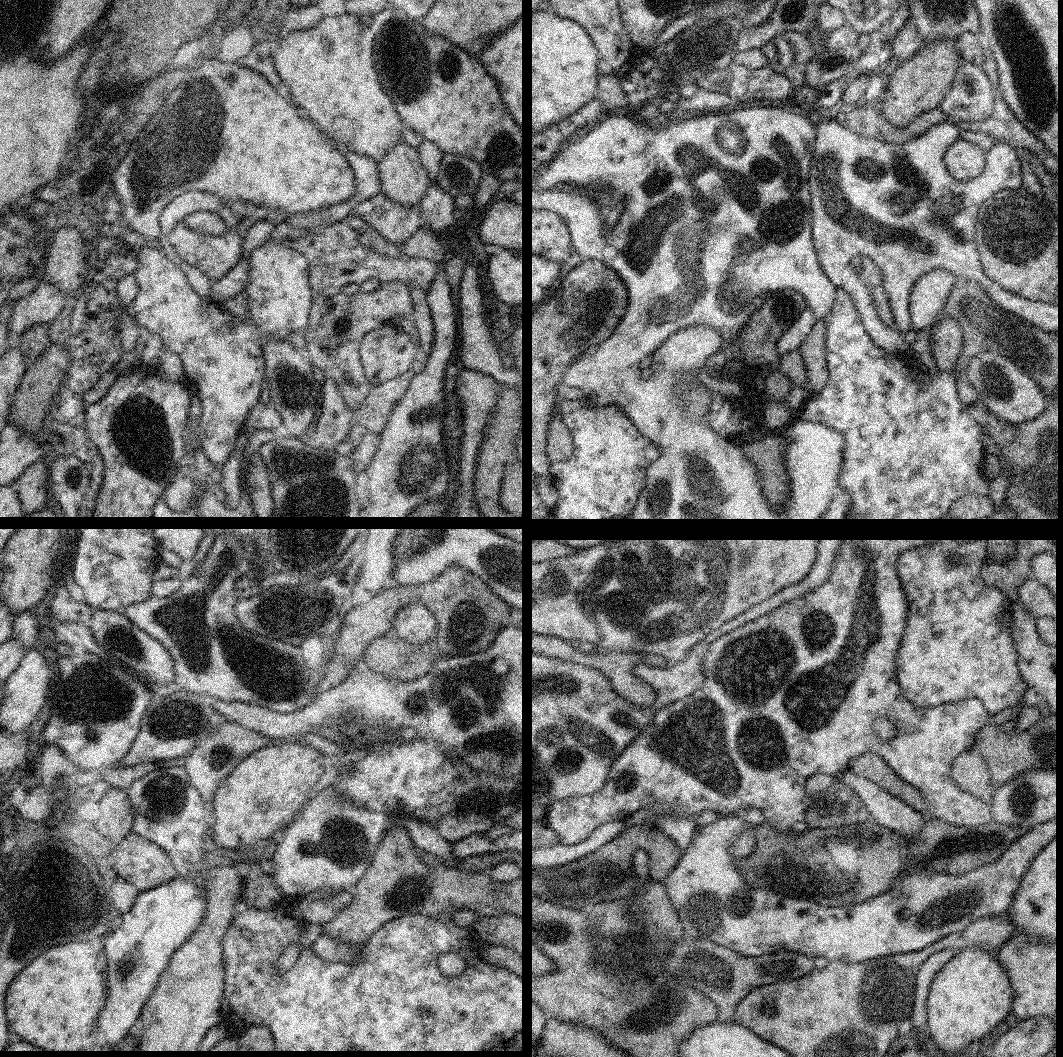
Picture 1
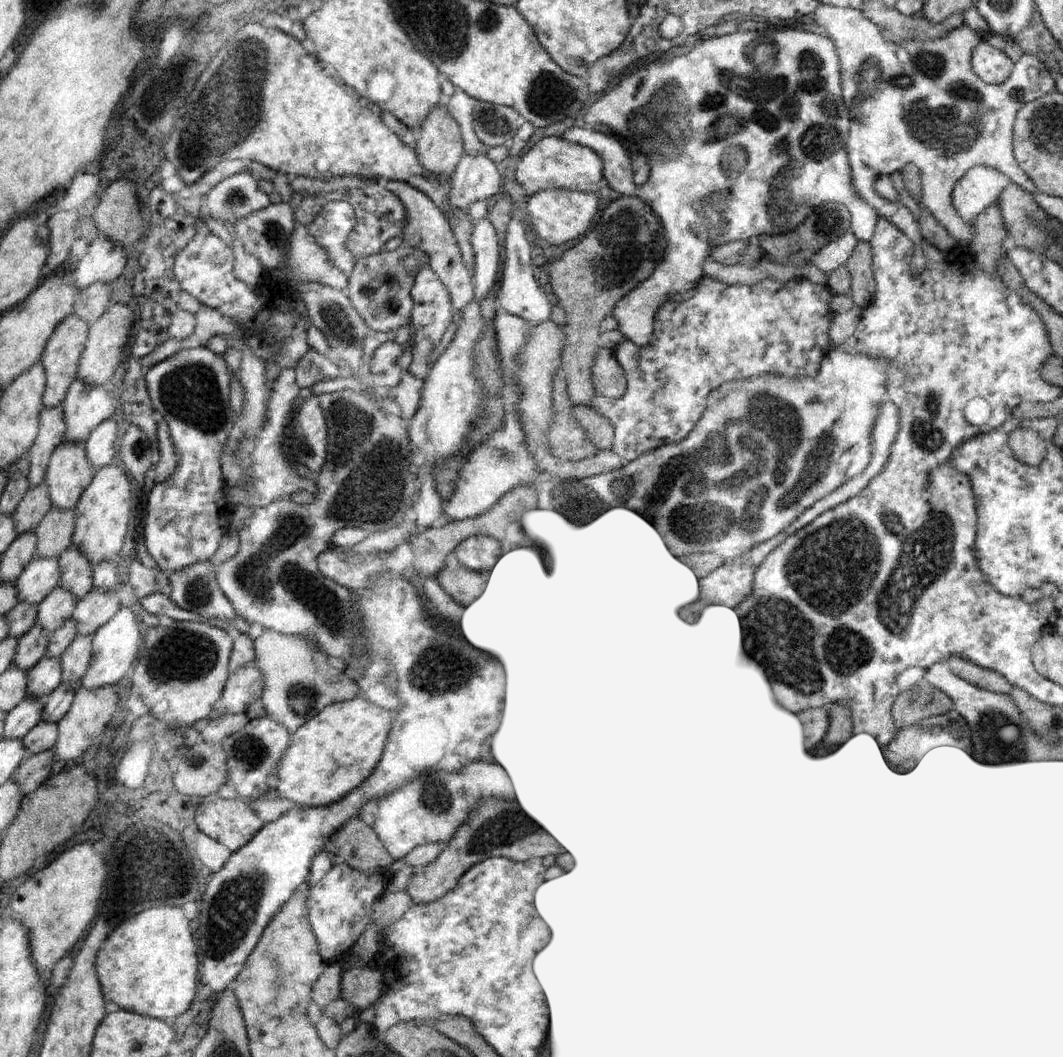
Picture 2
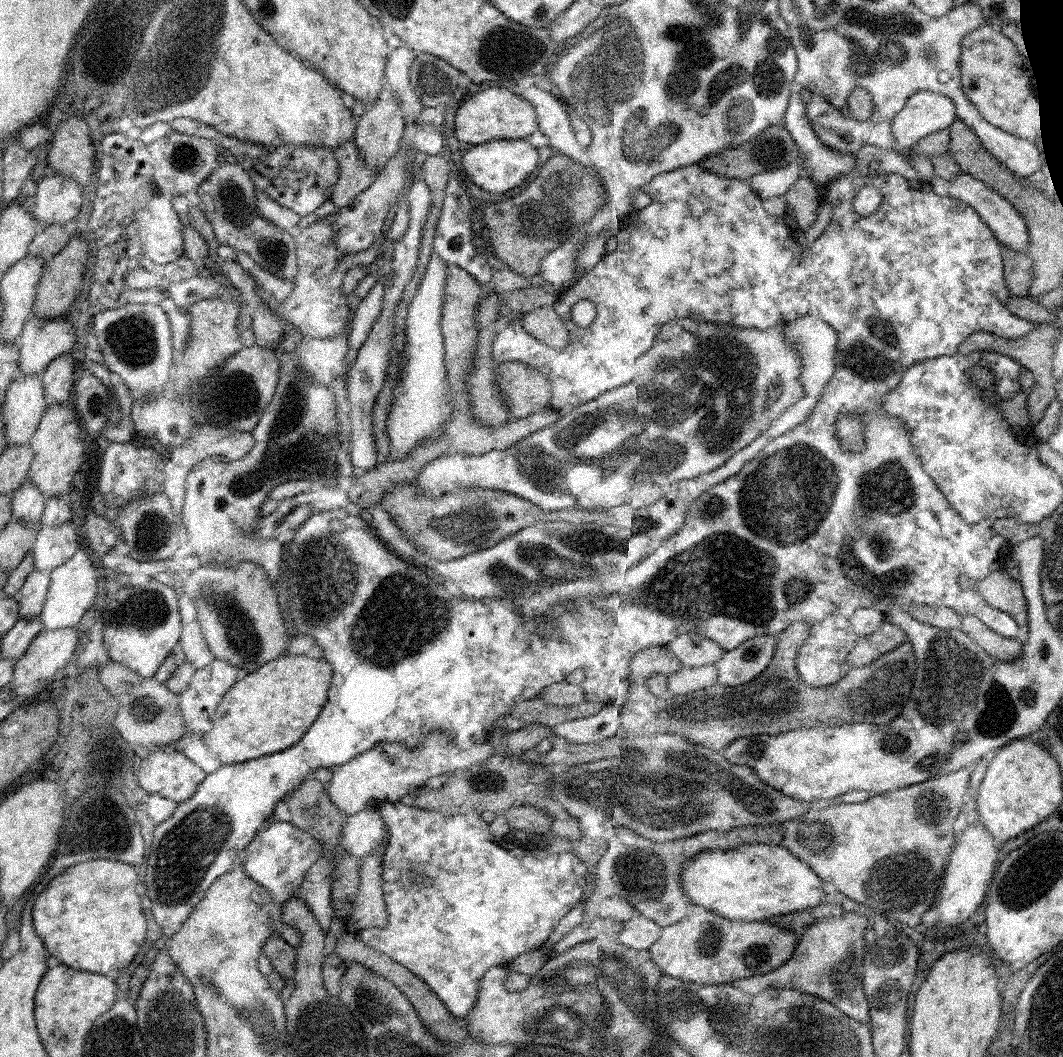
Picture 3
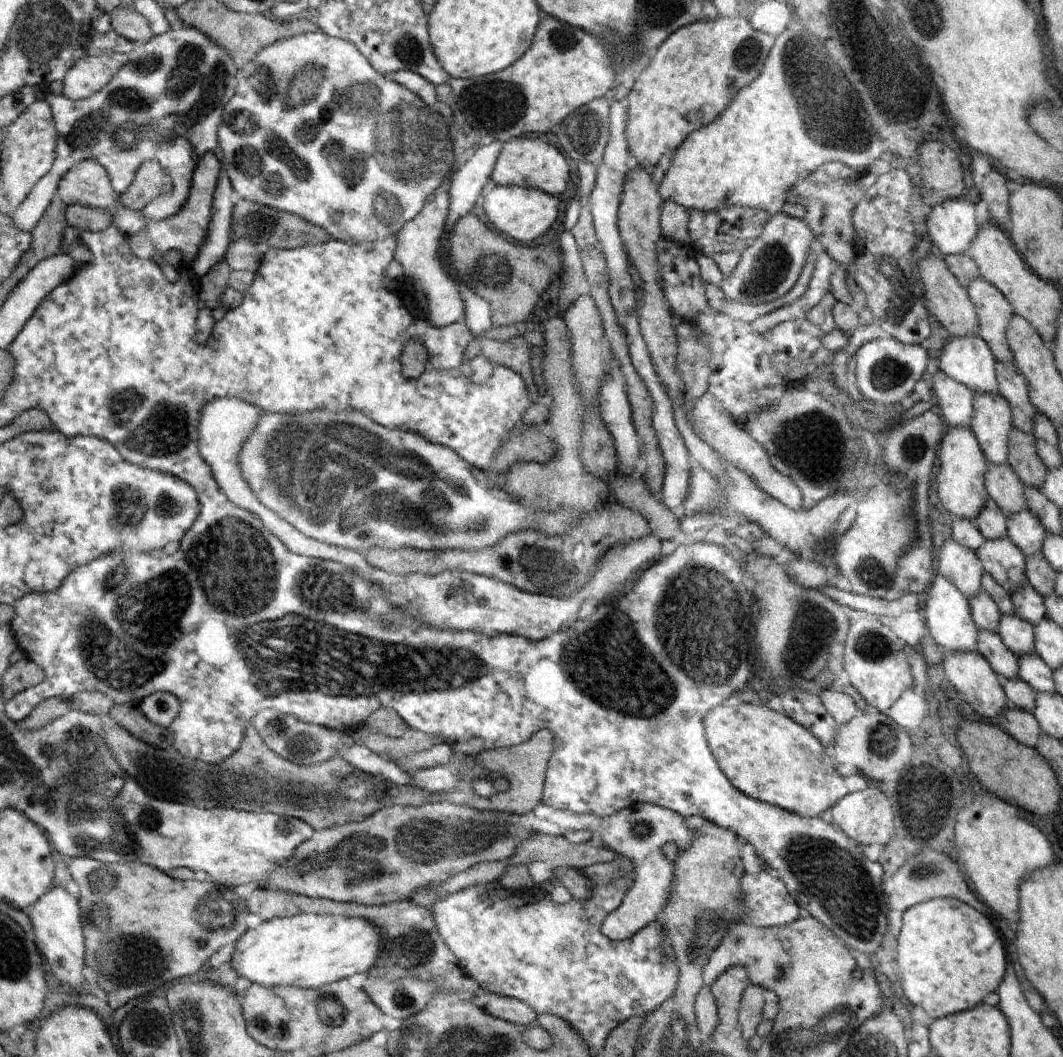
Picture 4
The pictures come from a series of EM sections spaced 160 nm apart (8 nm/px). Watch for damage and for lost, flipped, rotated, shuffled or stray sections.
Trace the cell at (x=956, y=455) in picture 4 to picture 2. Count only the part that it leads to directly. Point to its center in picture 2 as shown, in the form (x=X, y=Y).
(x=102, y=516)

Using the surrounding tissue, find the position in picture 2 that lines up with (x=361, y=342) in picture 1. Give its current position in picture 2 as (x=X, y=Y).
(x=411, y=293)

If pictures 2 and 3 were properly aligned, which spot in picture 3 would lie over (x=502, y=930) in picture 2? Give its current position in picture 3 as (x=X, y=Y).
(x=448, y=884)

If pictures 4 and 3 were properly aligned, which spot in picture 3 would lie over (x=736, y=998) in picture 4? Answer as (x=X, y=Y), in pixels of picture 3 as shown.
(x=303, y=952)

